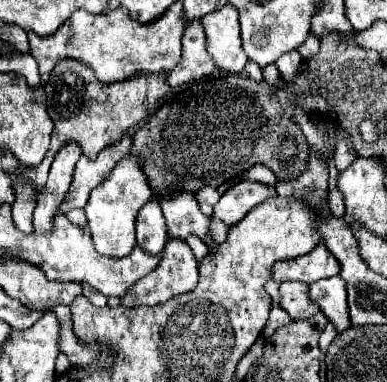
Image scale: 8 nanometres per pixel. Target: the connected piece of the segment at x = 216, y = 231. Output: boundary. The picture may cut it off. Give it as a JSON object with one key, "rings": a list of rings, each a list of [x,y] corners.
{"rings":[[[212,220],[212,224],[210,224],[210,236],[212,236],[212,240],[216,244],[222,244],[226,240],[226,232],[228,232],[228,226],[224,222]]]}

